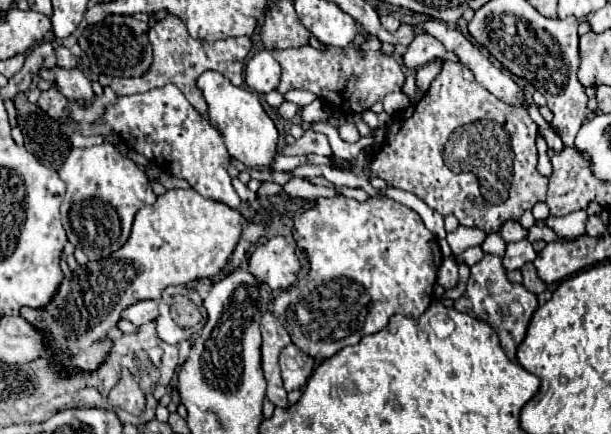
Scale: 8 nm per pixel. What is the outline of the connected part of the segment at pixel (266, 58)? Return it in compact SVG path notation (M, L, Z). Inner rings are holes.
M269 50L257 52L245 68L245 82L257 94L267 94L277 88L281 78L279 62L273 58Z

